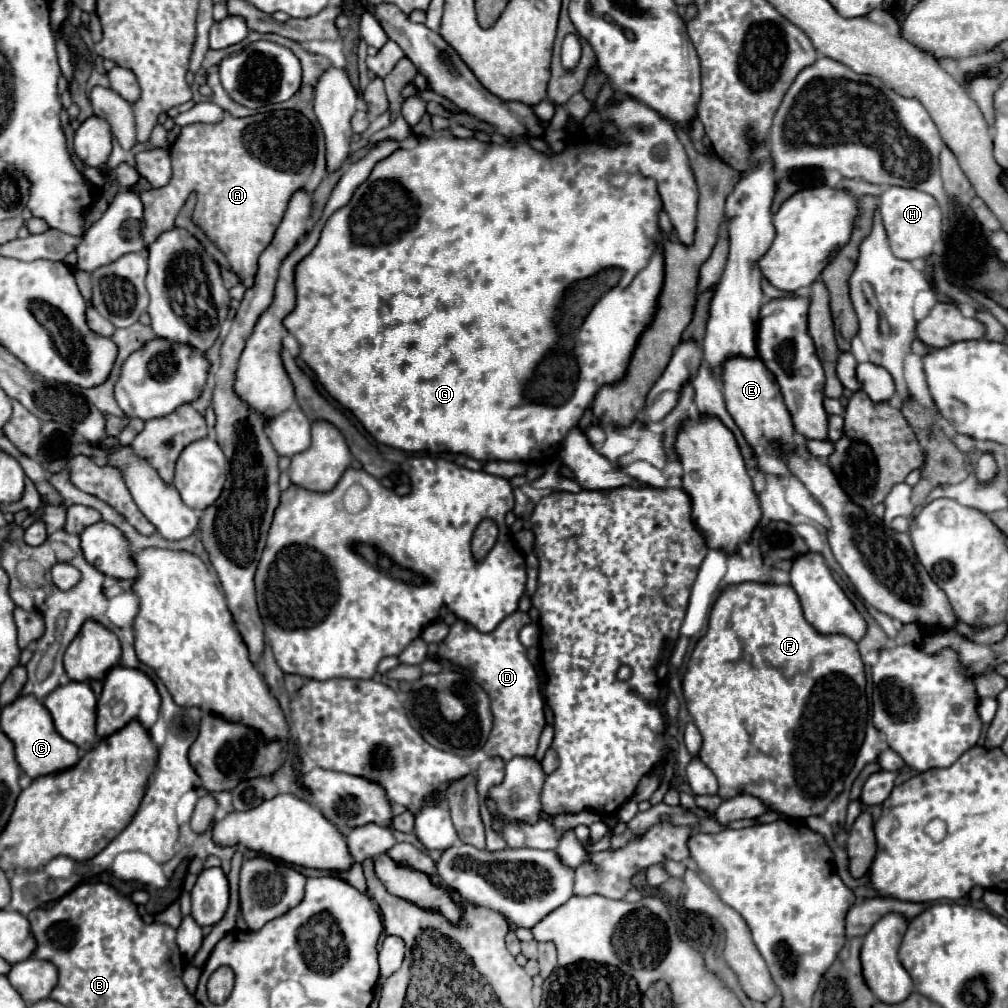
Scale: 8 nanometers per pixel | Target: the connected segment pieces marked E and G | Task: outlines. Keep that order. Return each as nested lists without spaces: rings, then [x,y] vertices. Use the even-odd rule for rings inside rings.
[[[759,358],[727,360],[723,366],[721,382],[723,382],[727,410],[729,410],[731,418],[735,420],[735,424],[739,426],[739,430],[743,432],[743,436],[751,448],[763,446],[763,450],[767,454],[779,454],[779,452],[775,452],[775,448],[771,448],[771,440],[779,440],[779,444],[783,444],[783,452],[791,452],[791,448],[797,448],[795,438],[793,438],[793,434],[795,434],[793,422],[791,422],[791,416],[783,402],[783,396],[779,392],[779,386],[775,382],[775,376],[763,366],[763,362]]]
[[[423,138],[423,140],[419,140],[419,144],[417,144],[417,146],[415,146],[415,148],[409,148],[409,150],[401,150],[401,148],[399,148],[399,150],[395,150],[395,152],[393,152],[393,154],[391,154],[391,156],[387,156],[387,158],[385,158],[385,160],[381,160],[381,162],[379,162],[379,164],[377,164],[377,166],[375,166],[375,168],[373,168],[373,172],[371,172],[371,176],[369,176],[369,178],[367,178],[367,180],[365,180],[365,182],[363,182],[363,184],[361,184],[361,186],[359,186],[359,188],[357,188],[357,192],[355,192],[355,196],[353,196],[353,198],[351,198],[351,202],[349,202],[349,204],[347,204],[347,206],[343,206],[343,208],[339,208],[339,210],[337,210],[337,212],[335,212],[335,214],[333,214],[333,216],[331,216],[331,218],[329,218],[329,220],[327,220],[327,224],[325,224],[325,228],[323,228],[323,232],[321,232],[321,238],[319,238],[319,244],[317,244],[317,246],[315,246],[315,250],[313,250],[313,252],[311,252],[311,254],[309,254],[309,256],[307,256],[307,258],[305,258],[305,260],[303,260],[303,262],[299,262],[299,266],[297,266],[297,270],[295,270],[295,286],[297,286],[297,306],[295,306],[295,310],[293,310],[293,312],[291,312],[291,314],[289,314],[289,316],[287,316],[287,318],[285,318],[285,320],[283,320],[283,324],[285,324],[285,328],[287,328],[287,330],[289,330],[289,332],[291,332],[291,334],[293,334],[293,336],[295,336],[295,338],[297,338],[297,340],[299,340],[299,344],[301,344],[301,358],[303,358],[303,360],[305,360],[305,362],[307,362],[307,364],[309,364],[309,368],[313,368],[313,370],[315,370],[315,374],[317,374],[317,378],[319,378],[319,382],[321,382],[321,384],[323,384],[323,386],[325,386],[325,388],[327,388],[327,392],[329,392],[329,394],[331,394],[331,396],[333,396],[333,398],[335,398],[335,400],[337,400],[337,402],[341,402],[341,404],[343,404],[343,406],[345,406],[345,408],[349,408],[349,410],[351,410],[351,412],[353,412],[353,414],[355,414],[355,416],[357,416],[357,420],[359,420],[359,422],[361,422],[361,424],[363,424],[363,426],[365,426],[365,430],[367,430],[367,432],[369,432],[369,434],[371,434],[371,436],[373,436],[373,438],[375,438],[375,440],[377,440],[377,442],[381,442],[381,444],[387,444],[387,446],[393,446],[393,448],[399,448],[399,450],[405,450],[405,452],[433,452],[433,454],[445,454],[445,452],[451,452],[451,454],[467,454],[467,456],[469,456],[469,458],[475,458],[475,460],[481,460],[481,462],[491,462],[491,460],[513,460],[513,462],[525,462],[525,464],[539,464],[539,466],[547,466],[547,464],[549,464],[549,462],[551,462],[551,460],[553,460],[553,458],[555,458],[555,456],[557,456],[557,450],[559,450],[559,444],[561,444],[561,442],[563,442],[563,440],[565,440],[565,436],[567,436],[567,434],[569,434],[569,430],[571,430],[571,428],[573,428],[573,426],[577,426],[577,424],[579,424],[579,420],[581,420],[581,416],[583,416],[583,412],[585,412],[585,410],[587,410],[587,408],[589,408],[589,406],[591,406],[591,402],[593,402],[593,398],[595,398],[595,394],[597,394],[597,392],[599,392],[599,388],[601,388],[601,386],[603,386],[603,384],[615,384],[615,382],[619,382],[619,380],[623,380],[623,376],[625,376],[625,372],[627,372],[627,364],[629,364],[629,362],[631,362],[631,352],[635,352],[635,344],[637,344],[637,340],[639,340],[639,336],[641,336],[641,334],[643,334],[643,332],[645,332],[645,330],[647,330],[647,328],[649,328],[649,324],[651,324],[651,320],[653,320],[653,316],[655,316],[655,310],[657,310],[657,300],[659,300],[659,292],[661,292],[661,288],[663,288],[663,252],[661,252],[661,244],[659,244],[659,242],[661,242],[661,238],[663,238],[663,232],[661,232],[661,228],[659,228],[659,212],[661,212],[661,210],[663,210],[663,202],[661,202],[661,200],[659,200],[659,192],[657,192],[657,184],[655,184],[655,180],[653,180],[653,178],[647,178],[647,176],[643,176],[643,174],[641,174],[641,172],[639,172],[639,162],[641,162],[641,152],[639,152],[639,150],[637,150],[637,148],[633,148],[633,146],[631,146],[631,144],[627,144],[627,142],[621,142],[621,140],[619,140],[619,142],[617,142],[617,146],[613,146],[613,148],[609,148],[609,146],[605,146],[605,144],[603,144],[603,142],[587,142],[587,140],[585,140],[585,138],[571,138],[571,140],[567,140],[567,142],[565,142],[565,148],[563,148],[563,150],[561,150],[561,152],[551,152],[551,156],[545,156],[545,154],[541,154],[541,152],[537,152],[537,150],[535,150],[535,148],[531,148],[531,146],[529,146],[529,144],[525,144],[525,142],[515,142],[515,144],[519,144],[519,146],[505,146],[505,144],[493,144],[493,142],[481,142],[481,140],[477,140],[477,138]],[[651,260],[659,260],[659,268],[657,268],[657,270],[649,270],[649,262],[651,262]],[[595,276],[597,276],[597,284],[599,284],[599,290],[597,290],[597,292],[599,292],[599,294],[597,294],[597,298],[595,298],[595,304],[593,304],[593,306],[591,306],[591,312],[589,312],[589,314],[587,314],[587,308],[589,308],[589,306],[587,306],[587,288],[569,288],[569,286],[571,286],[571,284],[573,284],[573,282],[577,282],[577,280],[585,280],[585,278],[595,278]],[[563,388],[565,388],[565,396],[559,396],[559,404],[555,404],[555,396],[557,396],[557,392],[559,392],[559,390],[563,390]]]

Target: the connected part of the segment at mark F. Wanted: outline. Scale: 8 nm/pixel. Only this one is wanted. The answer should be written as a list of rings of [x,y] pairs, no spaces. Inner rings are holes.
[[[743,582],[737,586],[729,586],[715,602],[707,634],[697,642],[687,672],[683,676],[683,696],[687,700],[687,710],[693,716],[695,726],[703,736],[703,746],[699,758],[707,764],[719,780],[719,796],[723,800],[735,798],[737,794],[751,794],[759,798],[771,810],[783,814],[785,818],[809,818],[809,816],[823,816],[827,806],[843,792],[843,780],[851,772],[857,752],[865,740],[865,728],[869,720],[869,706],[865,694],[865,668],[857,650],[857,644],[847,636],[823,636],[819,634],[803,616],[799,598],[791,586],[779,584],[759,584],[759,582]]]

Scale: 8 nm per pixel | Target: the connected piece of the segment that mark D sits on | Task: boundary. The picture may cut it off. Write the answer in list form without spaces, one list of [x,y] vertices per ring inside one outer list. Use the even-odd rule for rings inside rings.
[[[515,610],[493,632],[483,634],[465,620],[457,620],[449,630],[447,640],[443,640],[437,650],[439,658],[467,668],[491,698],[493,730],[483,746],[483,752],[489,758],[499,756],[503,760],[511,760],[513,756],[535,756],[539,736],[545,726],[539,680],[535,668],[527,660],[527,648],[519,642],[519,630],[529,622],[527,612]]]

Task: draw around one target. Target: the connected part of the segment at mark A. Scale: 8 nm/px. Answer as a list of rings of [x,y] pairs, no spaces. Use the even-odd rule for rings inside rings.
[[[277,110],[277,114],[253,114],[241,120],[225,112],[223,120],[217,124],[183,126],[179,138],[173,142],[169,152],[173,172],[183,172],[183,176],[191,176],[191,180],[195,180],[197,206],[193,212],[193,220],[203,228],[209,240],[213,240],[221,248],[231,264],[231,270],[249,288],[257,274],[257,260],[261,252],[271,244],[291,196],[305,186],[313,170],[317,154],[313,124],[307,116],[295,110]]]

